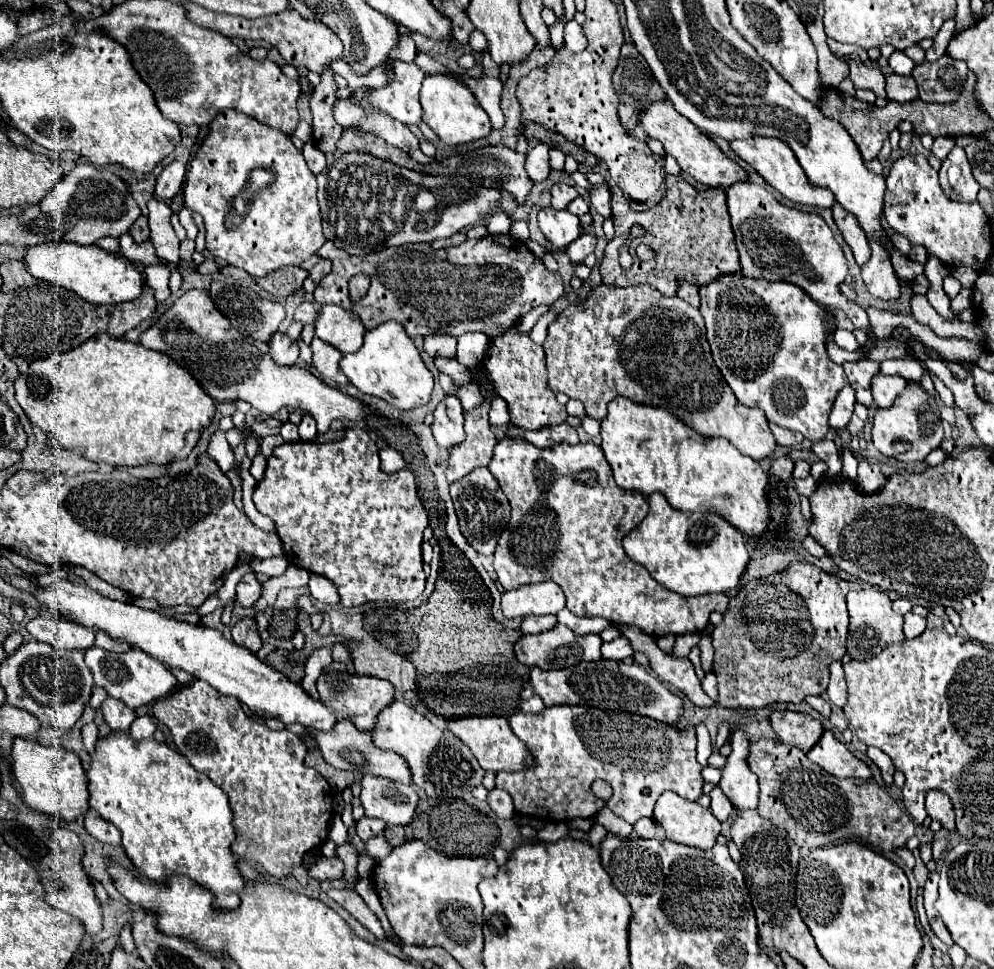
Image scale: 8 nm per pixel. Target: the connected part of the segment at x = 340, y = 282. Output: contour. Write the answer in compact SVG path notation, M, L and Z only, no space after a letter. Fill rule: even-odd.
M511 235L467 239L457 247L437 251L427 243L409 243L363 257L349 255L327 241L319 255L333 261L331 273L321 279L313 293L319 305L333 303L351 309L359 315L365 329L373 329L389 319L399 321L411 339L429 335L459 337L467 331L483 331L495 339L531 309L539 305L551 307L557 299L565 297L561 275L549 271L523 241ZM357 273L369 275L371 287L361 301L351 303L347 281Z

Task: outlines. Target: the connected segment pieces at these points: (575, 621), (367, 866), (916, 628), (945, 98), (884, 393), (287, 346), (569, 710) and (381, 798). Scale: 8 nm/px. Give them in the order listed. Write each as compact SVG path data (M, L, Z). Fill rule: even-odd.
M567 607L557 617L559 617L559 623L563 623L571 631L575 631L575 635L587 635L587 633L599 635L603 629L607 629L611 625L607 619L601 619L601 617L577 617Z
M359 853L359 865L357 865L357 871L361 877L371 877L371 871L373 871L373 859L367 855L367 853Z
M915 613L905 615L905 637L915 637L915 635L923 633L925 627L927 627L925 617L919 617Z
M951 55L929 63L921 63L913 69L911 77L917 81L919 99L929 103L951 103L959 99L961 87L967 77L967 65Z
M877 373L871 383L871 391L873 391L875 403L879 407L891 407L891 403L903 393L903 387L907 387L907 381L899 375L885 377L885 375Z
M275 333L267 345L277 365L295 365L299 357L299 347L285 333Z
M553 705L545 707L537 715L515 713L509 717L509 725L535 757L535 763L529 771L519 771L515 773L515 777L509 777L509 773L503 771L497 773L495 779L497 787L505 789L511 795L515 811L521 815L533 815L541 819L545 817L553 821L573 821L577 817L591 819L601 807L607 805L615 815L623 817L627 823L633 825L637 819L653 815L653 805L665 789L671 789L689 801L699 801L699 797L703 795L705 779L701 775L703 765L695 759L697 741L693 725L689 725L687 729L679 729L629 711L591 709L583 705ZM595 779L603 779L611 785L613 795L609 801L601 801L593 795L591 785Z
M363 775L359 799L365 815L383 819L387 825L407 825L419 801L413 787L375 775Z

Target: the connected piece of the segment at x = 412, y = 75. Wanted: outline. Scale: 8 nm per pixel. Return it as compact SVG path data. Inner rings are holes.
M399 61L395 63L395 81L381 89L363 87L351 93L349 99L353 99L355 105L361 103L363 109L367 105L377 107L379 111L393 115L393 119L405 123L405 125L417 125L422 121L422 107L420 104L420 91L423 79L427 73L419 69L415 63Z

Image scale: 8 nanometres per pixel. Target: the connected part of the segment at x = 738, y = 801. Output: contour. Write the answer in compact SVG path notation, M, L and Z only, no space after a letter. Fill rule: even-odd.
M743 731L731 733L733 753L727 757L727 765L723 767L723 777L719 781L721 791L727 795L735 809L757 809L759 801L759 783L757 775L753 775L745 763L749 753L749 739Z

